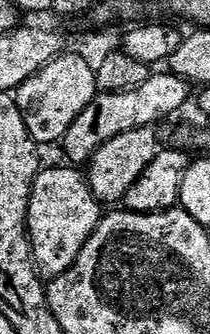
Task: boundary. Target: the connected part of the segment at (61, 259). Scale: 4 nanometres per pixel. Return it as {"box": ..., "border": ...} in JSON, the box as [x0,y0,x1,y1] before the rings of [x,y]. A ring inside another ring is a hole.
{"box":[27,168,101,279],"border":[[[40,168],[31,186],[29,211],[27,212],[27,235],[31,238],[31,252],[39,276],[50,279],[69,271],[81,255],[81,247],[93,235],[101,220],[101,202],[91,193],[86,176],[78,168]]]}

